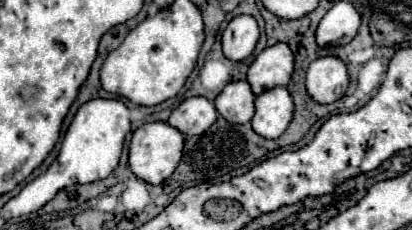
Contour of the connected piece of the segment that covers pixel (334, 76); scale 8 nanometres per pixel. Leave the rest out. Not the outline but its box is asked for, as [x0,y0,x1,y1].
[305,57,349,103]

